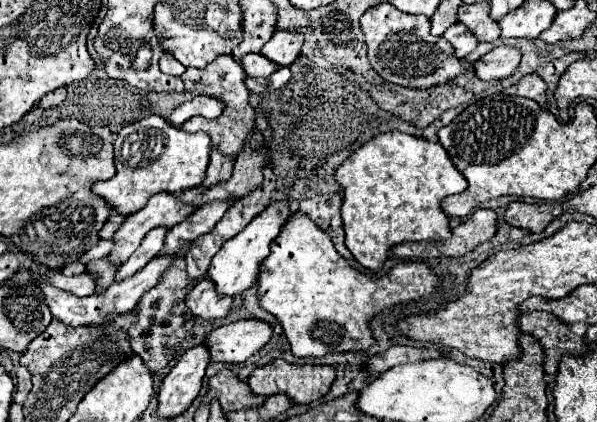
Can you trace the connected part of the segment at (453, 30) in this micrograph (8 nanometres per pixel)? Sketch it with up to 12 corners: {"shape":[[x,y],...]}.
{"shape":[[462,23],[452,25],[444,39],[462,59],[476,49],[476,35]]}

